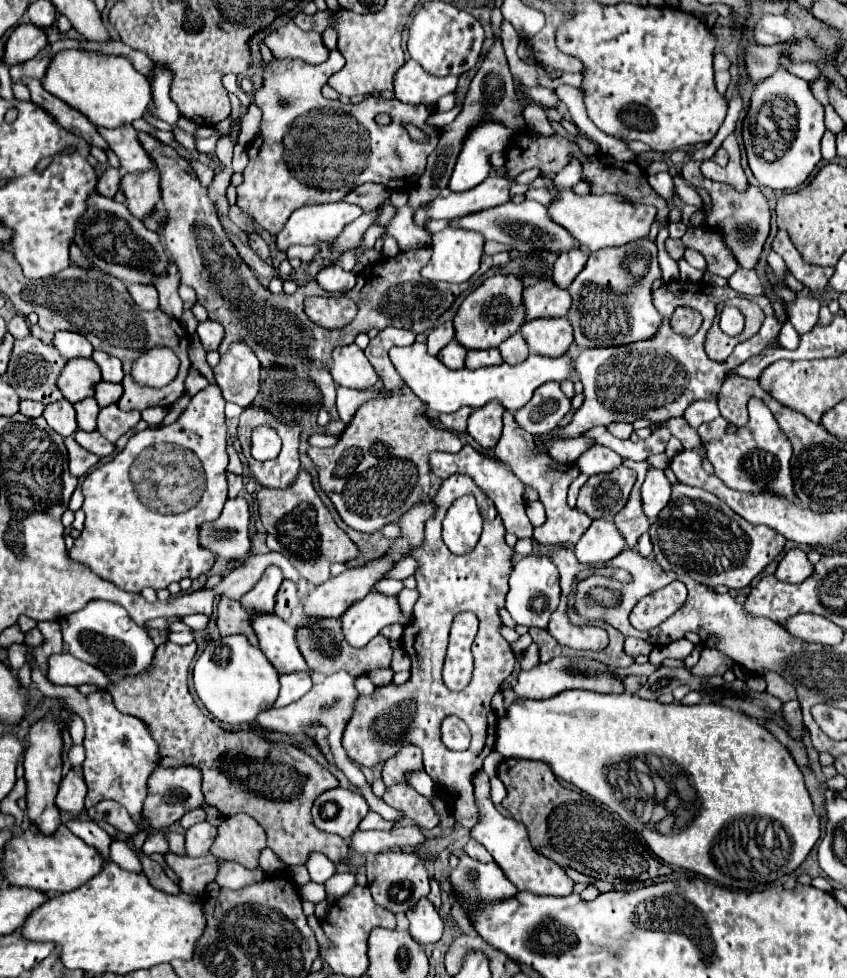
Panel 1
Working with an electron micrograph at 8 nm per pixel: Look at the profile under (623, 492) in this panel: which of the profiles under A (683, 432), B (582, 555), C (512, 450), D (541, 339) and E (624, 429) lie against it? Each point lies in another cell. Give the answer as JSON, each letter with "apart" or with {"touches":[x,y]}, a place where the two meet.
{"A":"apart","B":{"touches":[602,518]},"C":{"touches":[584,513]},"D":"apart","E":"apart"}

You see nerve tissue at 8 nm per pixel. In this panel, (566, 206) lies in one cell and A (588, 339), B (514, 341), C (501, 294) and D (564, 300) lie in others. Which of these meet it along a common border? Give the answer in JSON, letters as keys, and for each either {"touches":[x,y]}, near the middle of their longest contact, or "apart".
{"A":{"touches":[617,245]},"B":"apart","C":"apart","D":"apart"}

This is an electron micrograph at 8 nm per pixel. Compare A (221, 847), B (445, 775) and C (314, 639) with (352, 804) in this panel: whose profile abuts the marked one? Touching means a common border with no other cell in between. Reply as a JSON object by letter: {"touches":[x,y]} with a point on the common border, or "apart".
{"A":"apart","B":"apart","C":"apart"}

